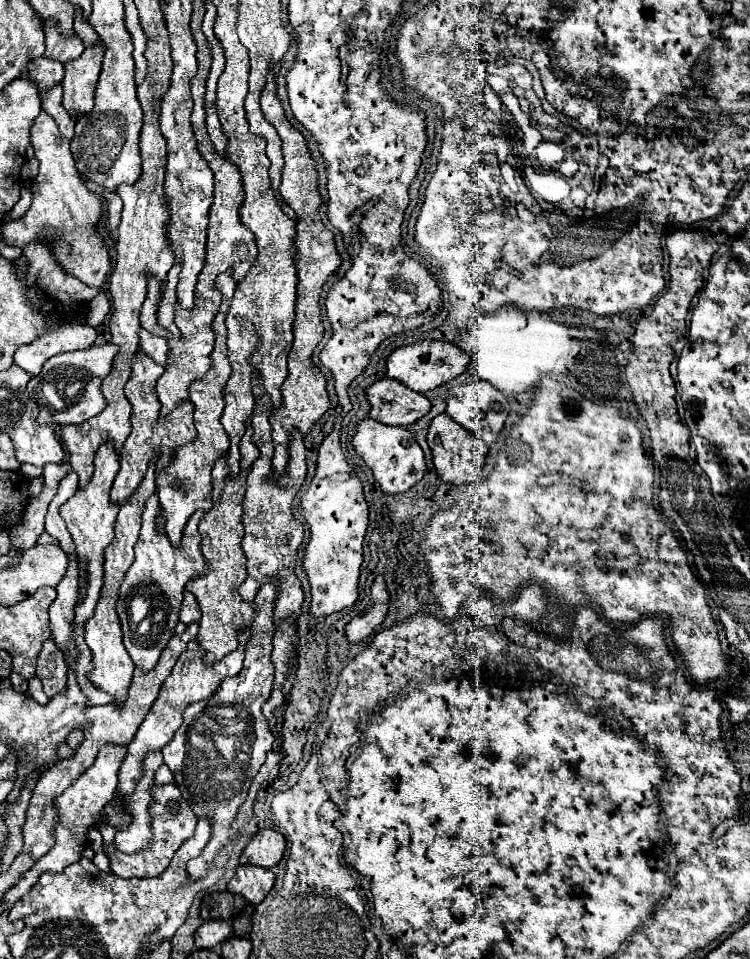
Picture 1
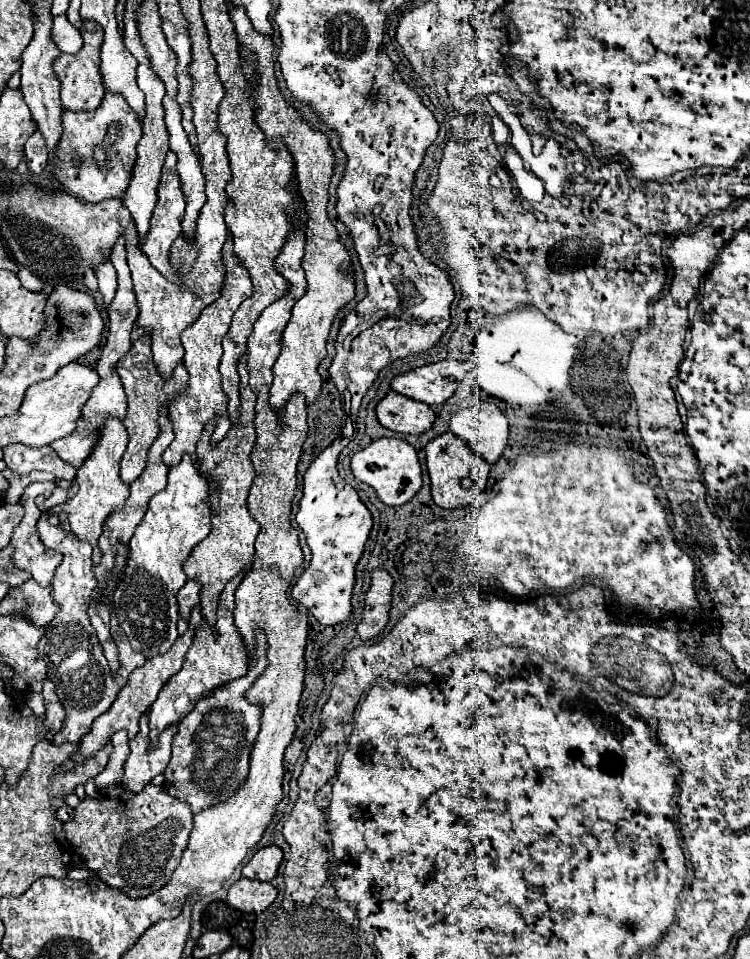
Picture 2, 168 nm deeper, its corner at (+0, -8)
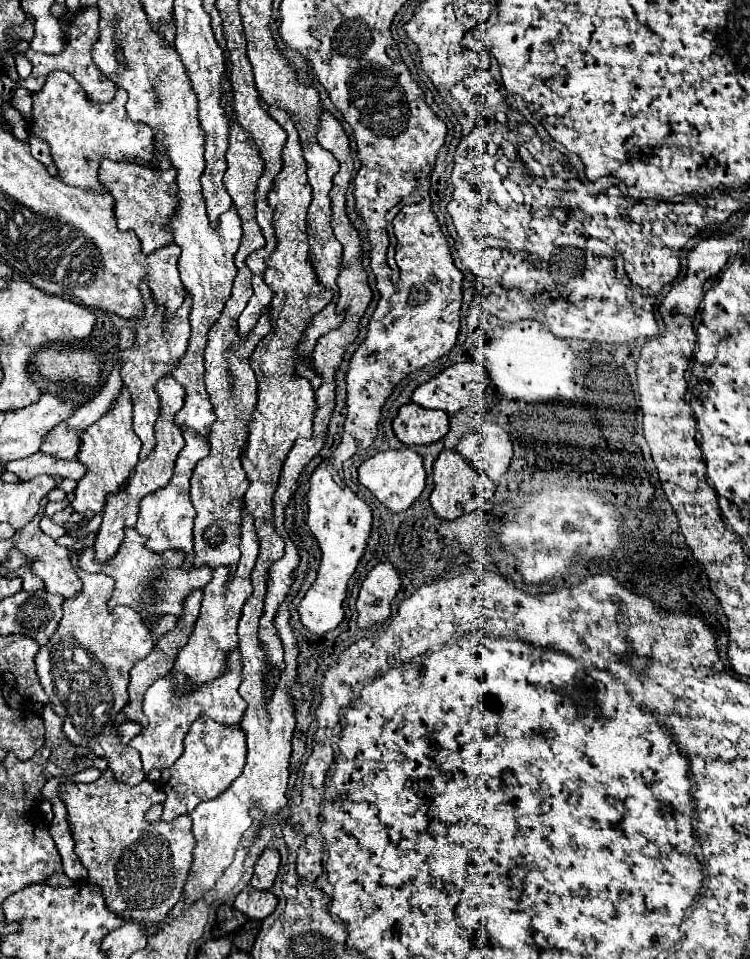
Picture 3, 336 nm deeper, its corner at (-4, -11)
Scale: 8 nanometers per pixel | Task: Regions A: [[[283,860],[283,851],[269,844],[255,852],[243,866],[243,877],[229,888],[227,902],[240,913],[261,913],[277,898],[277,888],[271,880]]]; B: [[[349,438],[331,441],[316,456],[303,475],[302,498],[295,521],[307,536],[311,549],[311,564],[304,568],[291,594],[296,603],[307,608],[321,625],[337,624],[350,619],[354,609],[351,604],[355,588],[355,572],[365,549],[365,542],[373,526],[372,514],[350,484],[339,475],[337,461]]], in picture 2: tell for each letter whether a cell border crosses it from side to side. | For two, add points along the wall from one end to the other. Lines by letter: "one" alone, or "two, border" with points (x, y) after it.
A: two, border (243, 877), (257, 879), (270, 881)
B: one

